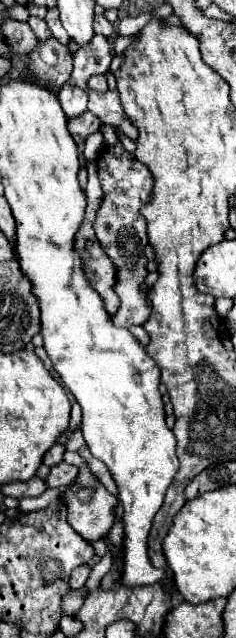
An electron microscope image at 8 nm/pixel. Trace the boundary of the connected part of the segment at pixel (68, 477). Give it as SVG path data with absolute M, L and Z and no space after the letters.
M58 463L58 465L54 465L52 469L50 469L50 473L48 473L48 477L44 479L46 481L46 485L48 487L56 487L56 489L60 489L60 491L64 491L70 483L72 483L72 479L78 475L78 467L74 467L74 465L68 465L68 463Z

